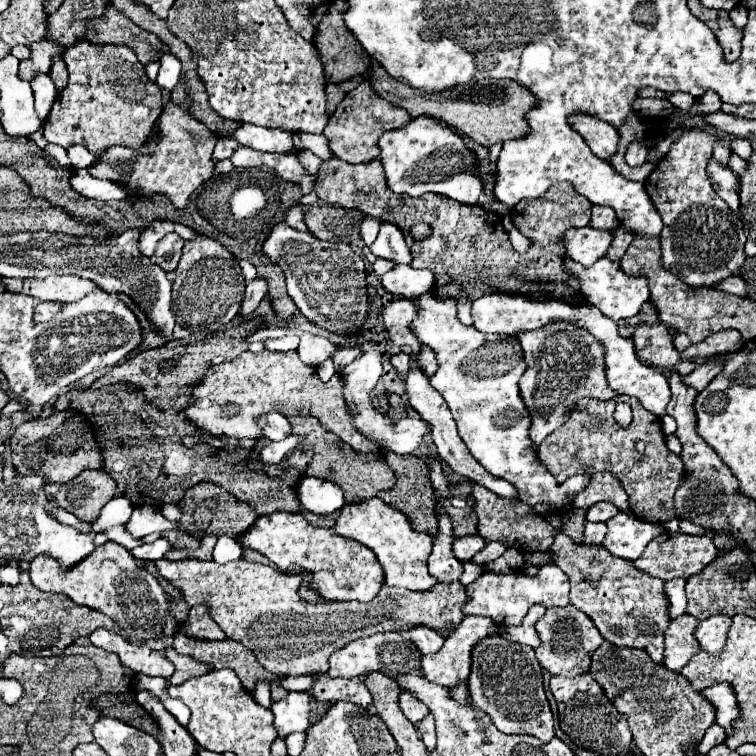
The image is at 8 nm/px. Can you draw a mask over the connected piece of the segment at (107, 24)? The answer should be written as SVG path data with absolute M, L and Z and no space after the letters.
M110 2L100 18L94 18L86 24L86 32L80 40L86 40L94 46L96 44L128 46L130 50L136 52L136 58L144 66L148 62L160 60L160 54L170 52L168 44L164 44L156 34L136 26L128 16L116 10Z

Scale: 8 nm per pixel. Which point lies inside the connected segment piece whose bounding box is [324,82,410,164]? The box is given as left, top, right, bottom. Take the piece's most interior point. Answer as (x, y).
(361, 118)

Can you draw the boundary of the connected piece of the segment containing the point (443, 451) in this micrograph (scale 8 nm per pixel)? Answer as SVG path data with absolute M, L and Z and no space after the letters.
M414 366L412 372L410 372L408 378L406 378L406 392L408 392L408 402L410 402L410 406L412 406L412 408L420 414L420 418L430 426L432 440L434 440L436 450L438 450L438 458L440 458L442 462L446 462L452 472L456 472L456 474L460 474L460 476L464 476L464 478L468 478L468 480L474 480L474 482L478 482L478 484L484 484L488 490L492 490L492 492L496 492L496 494L500 494L500 496L508 496L508 500L516 498L516 490L514 490L506 480L500 480L500 478L496 478L496 476L484 472L484 468L480 468L480 464L476 464L476 460L472 460L472 456L468 456L468 450L464 448L464 442L462 442L460 436L458 436L454 418L452 418L452 414L450 414L450 410L448 410L444 398L442 398L436 390L430 388L428 376L424 376L424 374L418 370L418 366Z

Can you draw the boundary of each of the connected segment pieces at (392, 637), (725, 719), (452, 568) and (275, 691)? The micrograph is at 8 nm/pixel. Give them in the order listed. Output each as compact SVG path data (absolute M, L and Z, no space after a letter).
M380 632L380 634L372 634L366 638L356 638L350 644L346 644L344 648L336 650L330 658L328 658L328 676L336 678L354 678L354 676L364 676L368 672L382 672L386 676L398 676L398 674L406 674L406 672L418 672L420 670L420 652L416 652L416 646L406 640L400 632Z
M716 684L702 690L702 694L708 696L708 702L714 706L716 722L726 728L726 732L732 732L732 720L736 720L736 696L732 696L732 688L728 688L728 684Z
M438 516L438 536L428 560L428 572L440 584L454 582L462 576L462 564L452 556L452 526L448 516Z
M178 630L172 646L176 652L182 652L204 664L210 664L212 670L220 670L220 668L234 670L246 690L252 690L258 680L270 680L274 702L286 694L286 690L276 684L278 676L272 676L270 672L266 672L256 660L256 656L248 652L248 648L244 648L242 644L236 644L234 640L222 640L222 642L188 640L188 636L180 636L180 630Z

